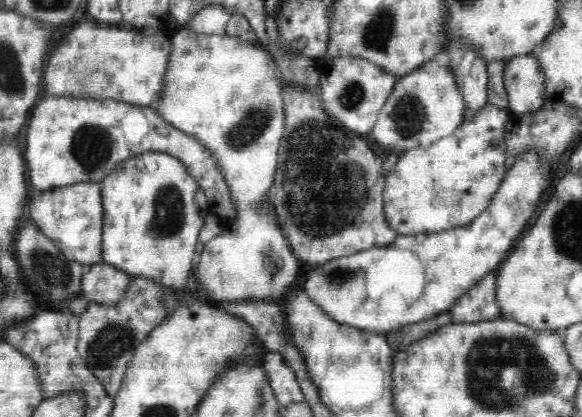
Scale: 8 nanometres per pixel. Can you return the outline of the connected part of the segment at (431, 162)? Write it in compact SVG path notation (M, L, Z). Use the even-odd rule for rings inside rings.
M487 102L471 120L430 147L406 150L385 177L384 216L398 235L441 232L473 222L487 207L505 176L504 129L509 109Z

